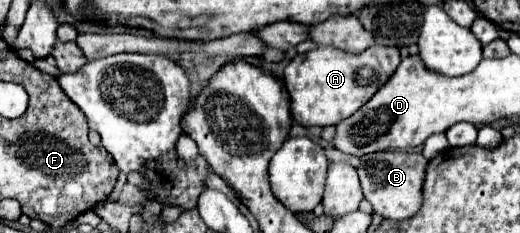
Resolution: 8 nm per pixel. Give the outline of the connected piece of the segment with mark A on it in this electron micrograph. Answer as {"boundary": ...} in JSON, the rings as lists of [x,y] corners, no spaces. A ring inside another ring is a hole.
{"boundary":[[[319,46],[307,54],[297,54],[283,72],[283,82],[291,98],[291,112],[301,126],[331,126],[353,116],[391,78],[401,62],[397,48],[371,46],[361,54],[345,54],[333,46]]]}

